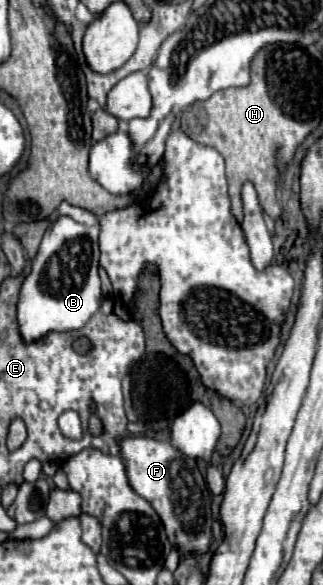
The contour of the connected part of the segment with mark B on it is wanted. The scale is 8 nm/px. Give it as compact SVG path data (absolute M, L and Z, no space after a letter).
M62 202L58 218L44 232L40 250L32 262L32 272L22 284L18 302L18 324L26 342L38 340L48 332L80 330L98 312L102 302L98 278L98 216L86 208Z

